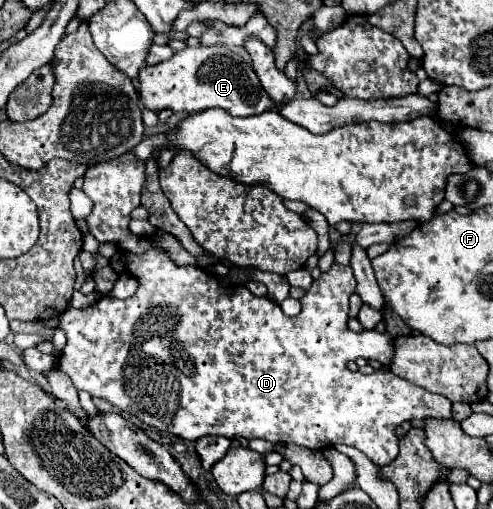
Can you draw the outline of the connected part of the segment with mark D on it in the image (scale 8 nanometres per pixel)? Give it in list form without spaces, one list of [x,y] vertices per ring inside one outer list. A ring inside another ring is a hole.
[[[127,152],[123,156],[117,156],[113,160],[101,162],[97,166],[91,166],[89,172],[85,174],[85,184],[83,184],[83,192],[93,200],[93,212],[87,218],[89,224],[89,232],[103,244],[103,242],[113,242],[117,244],[119,250],[129,252],[129,256],[133,256],[133,260],[129,260],[129,272],[139,280],[139,288],[137,292],[127,298],[127,300],[119,300],[119,298],[111,298],[111,296],[103,296],[101,300],[97,300],[93,306],[85,308],[85,310],[75,310],[69,308],[61,318],[59,318],[59,328],[65,332],[67,336],[67,344],[61,352],[59,358],[59,370],[63,374],[67,374],[73,382],[73,386],[77,388],[77,392],[89,392],[93,398],[101,398],[111,402],[113,406],[117,406],[123,412],[129,412],[131,416],[139,418],[143,424],[147,426],[155,426],[159,432],[163,434],[171,434],[177,436],[181,440],[189,440],[195,442],[201,436],[207,434],[215,434],[215,436],[225,436],[225,438],[261,438],[267,440],[271,444],[297,444],[303,448],[311,448],[311,450],[321,450],[325,446],[333,446],[333,444],[347,444],[353,446],[357,450],[361,450],[373,464],[377,466],[385,466],[389,464],[395,456],[397,456],[397,434],[395,428],[403,422],[411,422],[411,420],[423,420],[423,418],[451,418],[451,400],[447,400],[445,396],[427,392],[419,386],[413,386],[393,374],[355,374],[347,368],[347,362],[357,360],[357,358],[381,358],[381,356],[393,356],[394,354],[394,337],[385,332],[377,332],[377,330],[365,330],[361,334],[349,330],[347,322],[349,322],[349,296],[355,292],[355,278],[351,272],[351,266],[343,266],[343,264],[333,264],[327,272],[323,272],[317,280],[313,280],[311,288],[307,290],[307,294],[301,298],[301,312],[293,318],[287,318],[279,304],[273,302],[271,298],[259,298],[253,296],[245,286],[241,284],[229,284],[229,286],[219,286],[215,282],[215,276],[209,272],[203,272],[199,268],[193,266],[175,266],[169,258],[169,254],[153,248],[153,244],[149,242],[149,238],[139,238],[135,234],[129,232],[127,224],[131,220],[131,210],[135,210],[139,206],[139,196],[141,196],[141,188],[145,182],[145,162],[139,160],[133,152]],[[163,318],[175,318],[175,328],[169,330],[167,334],[163,334]]]

